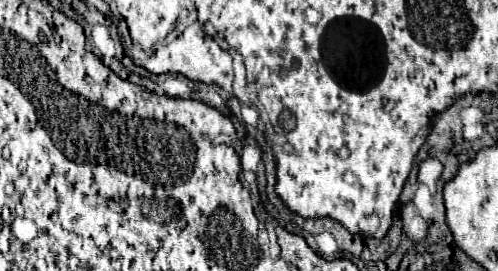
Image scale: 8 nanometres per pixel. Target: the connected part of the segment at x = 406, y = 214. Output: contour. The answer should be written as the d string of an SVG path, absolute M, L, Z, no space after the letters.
M414 203L402 205L402 223L404 223L404 233L412 241L420 243L420 241L426 239L426 235L428 235L428 223L420 217L420 213L414 207Z

